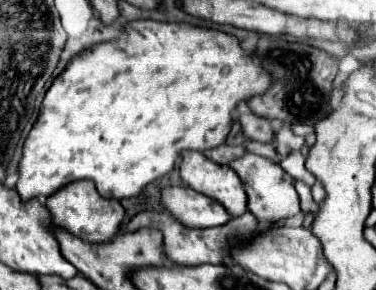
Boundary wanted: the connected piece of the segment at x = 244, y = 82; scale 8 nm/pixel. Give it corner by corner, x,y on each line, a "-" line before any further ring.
135,20
129,22
127,26
123,26
121,36
109,42
99,42
87,50
83,50
81,54
77,54
67,68
53,80
51,88
47,90
43,104
41,104
41,112
37,122
33,124
25,146
23,146
23,158
19,164
19,180
17,180
17,192
21,194
21,200
31,200
35,196
51,196
53,192
57,192
59,188
67,186
69,182
75,180
93,180
97,186
97,192
103,198
131,198
137,196
149,182
165,176
167,172
173,170
175,162
181,158
181,154
185,150
209,150
209,148
217,148
221,146
229,132
231,132
231,124
233,124
233,112
237,110
237,106
241,102
247,102
247,98
253,98
253,94
265,94
265,90
269,90
269,72
261,66
257,66
251,58
249,52
245,52
239,46
239,40
233,34
227,34
223,30
213,30
213,28
199,28
199,26
191,26
191,24
167,24
167,22
155,22
155,20

